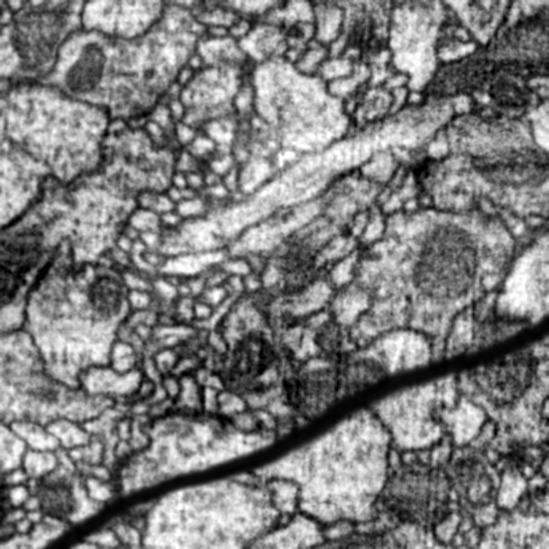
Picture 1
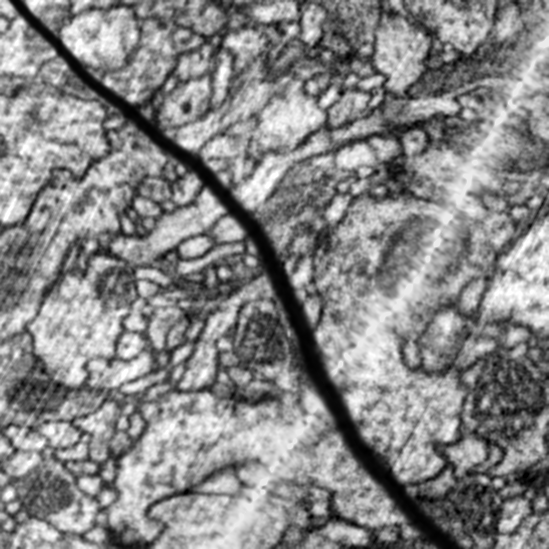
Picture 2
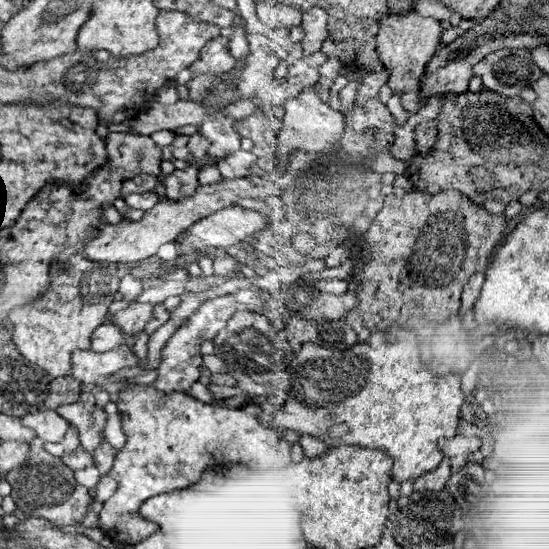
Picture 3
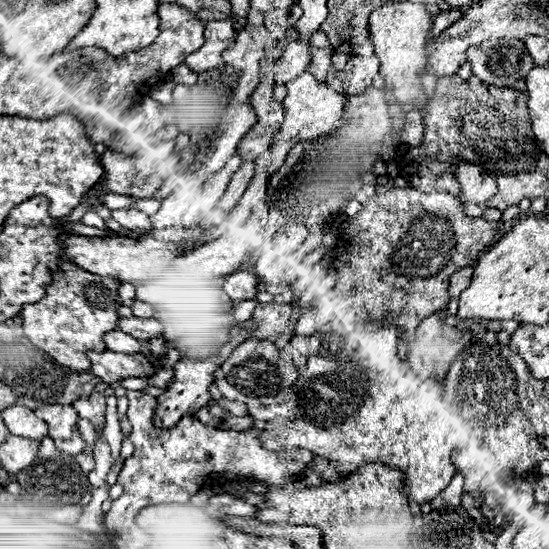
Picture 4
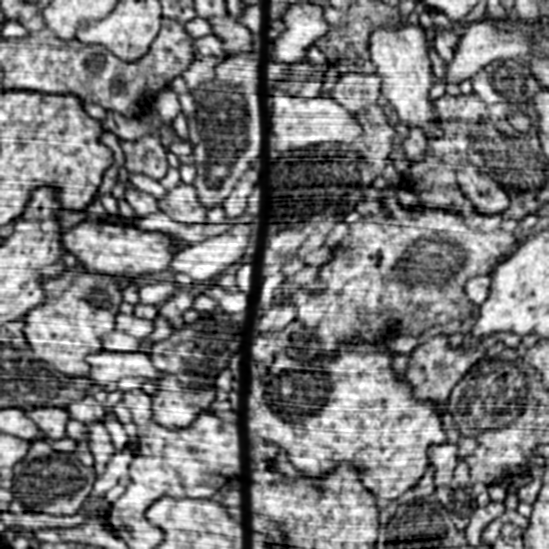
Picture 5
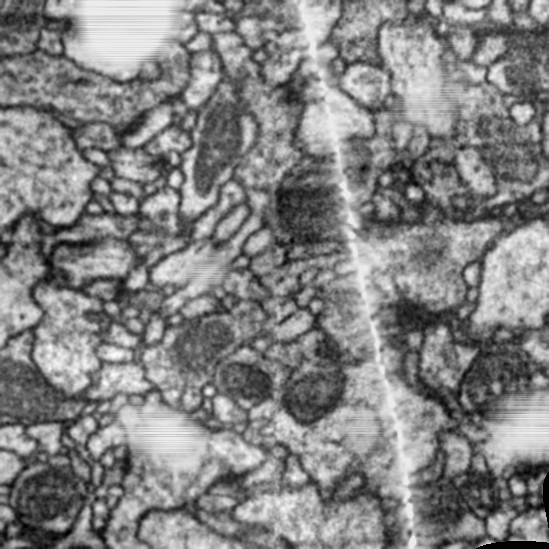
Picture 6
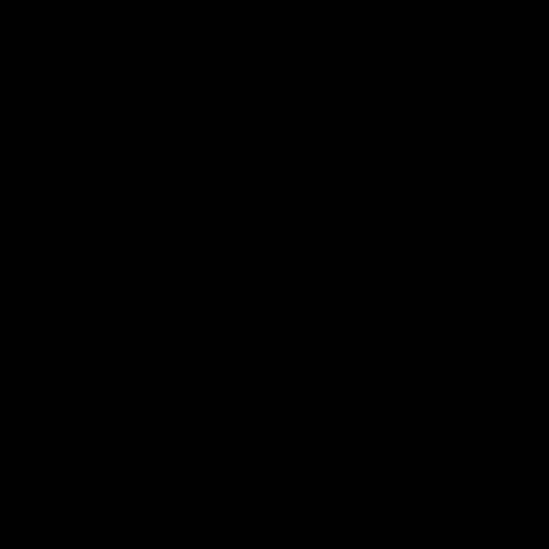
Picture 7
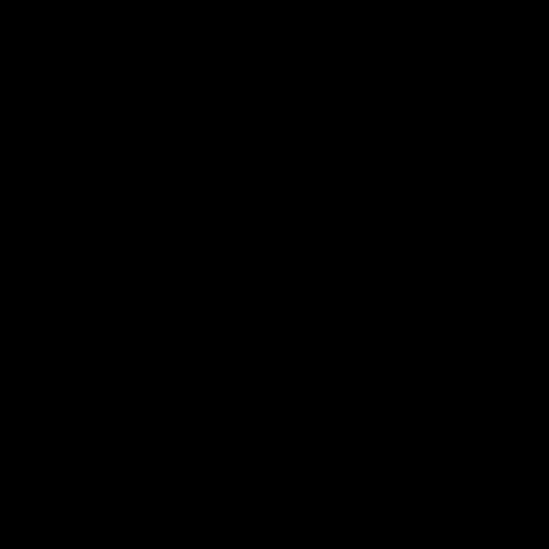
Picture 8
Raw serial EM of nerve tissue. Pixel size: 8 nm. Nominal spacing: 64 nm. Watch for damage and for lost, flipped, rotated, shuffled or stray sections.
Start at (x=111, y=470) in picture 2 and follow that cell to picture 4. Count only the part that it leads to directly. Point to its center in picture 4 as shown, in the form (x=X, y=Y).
(x=113, y=433)

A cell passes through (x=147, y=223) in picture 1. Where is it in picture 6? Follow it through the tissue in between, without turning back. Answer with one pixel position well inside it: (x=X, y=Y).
(x=125, y=206)

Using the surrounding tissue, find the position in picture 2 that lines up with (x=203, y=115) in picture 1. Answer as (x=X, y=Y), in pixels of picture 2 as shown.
(x=177, y=127)

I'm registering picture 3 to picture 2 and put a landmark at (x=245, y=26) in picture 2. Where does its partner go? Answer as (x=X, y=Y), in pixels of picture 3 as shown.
(x=258, y=24)

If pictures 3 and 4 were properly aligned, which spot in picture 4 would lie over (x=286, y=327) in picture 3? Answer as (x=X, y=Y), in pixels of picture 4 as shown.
(x=291, y=341)

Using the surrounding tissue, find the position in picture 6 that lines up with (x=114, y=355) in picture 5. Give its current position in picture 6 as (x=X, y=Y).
(x=110, y=368)

